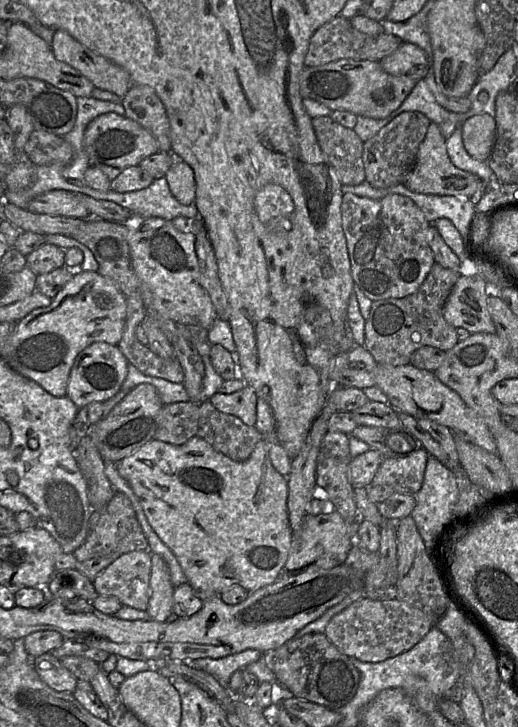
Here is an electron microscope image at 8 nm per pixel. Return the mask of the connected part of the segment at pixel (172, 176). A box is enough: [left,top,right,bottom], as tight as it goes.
[165,160,196,205]

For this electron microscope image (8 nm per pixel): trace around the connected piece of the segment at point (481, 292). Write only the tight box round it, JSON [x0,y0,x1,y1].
[443,275,496,334]

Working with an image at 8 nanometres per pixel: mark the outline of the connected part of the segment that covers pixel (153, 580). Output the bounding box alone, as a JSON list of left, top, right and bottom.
[146,554,173,622]

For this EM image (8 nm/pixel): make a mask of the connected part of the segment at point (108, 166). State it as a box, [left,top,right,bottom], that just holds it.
[83,113,159,182]

